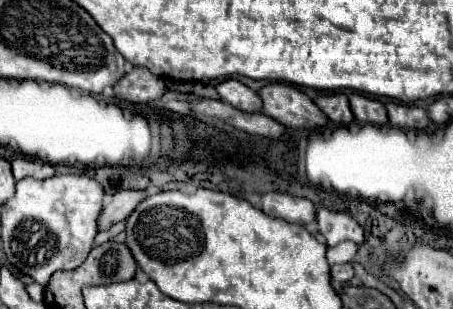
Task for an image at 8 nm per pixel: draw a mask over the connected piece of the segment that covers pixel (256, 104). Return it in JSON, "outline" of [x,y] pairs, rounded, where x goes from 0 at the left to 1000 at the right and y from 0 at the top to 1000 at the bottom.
{"outline":[[[497,259],[488,272],[475,278],[483,317],[536,362],[572,362],[576,356],[576,317],[567,311],[567,298],[550,291],[545,278],[536,278],[528,259]]]}

